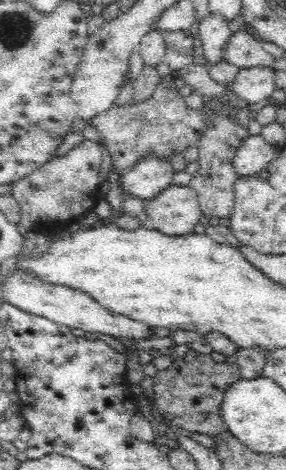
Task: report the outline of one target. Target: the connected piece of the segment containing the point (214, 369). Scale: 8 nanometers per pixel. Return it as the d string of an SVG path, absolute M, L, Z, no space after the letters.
M189 350L169 368L158 370L153 381L154 398L148 400L149 409L157 410L184 434L193 432L216 439L219 434L227 432L227 426L219 415L223 395L238 379L239 368L236 363L217 363L209 354Z

